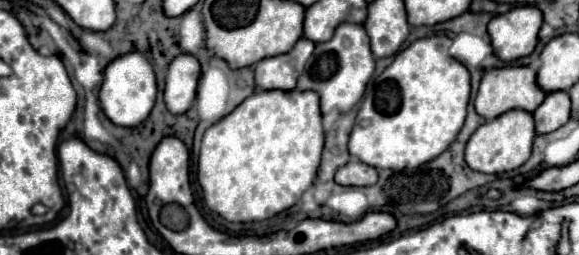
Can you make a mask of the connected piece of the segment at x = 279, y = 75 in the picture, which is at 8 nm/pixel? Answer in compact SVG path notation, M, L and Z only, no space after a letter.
M299 39L297 45L277 57L263 59L253 65L255 83L259 89L285 89L291 91L297 83L297 77L301 75L301 69L305 67L305 61L311 57L315 45L309 39Z

